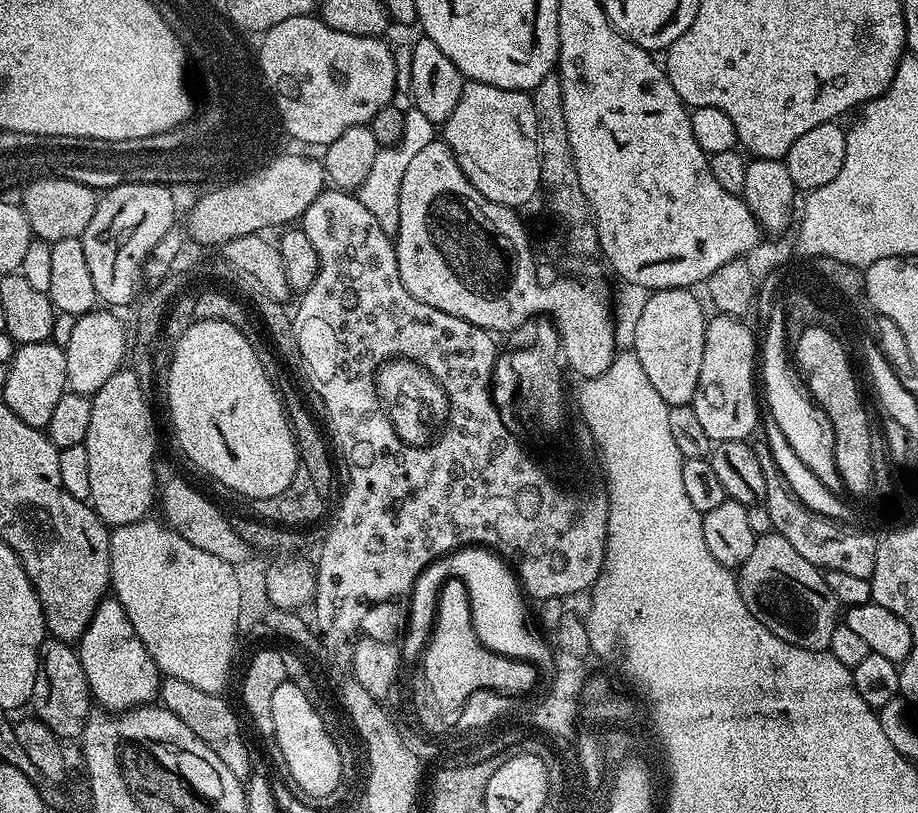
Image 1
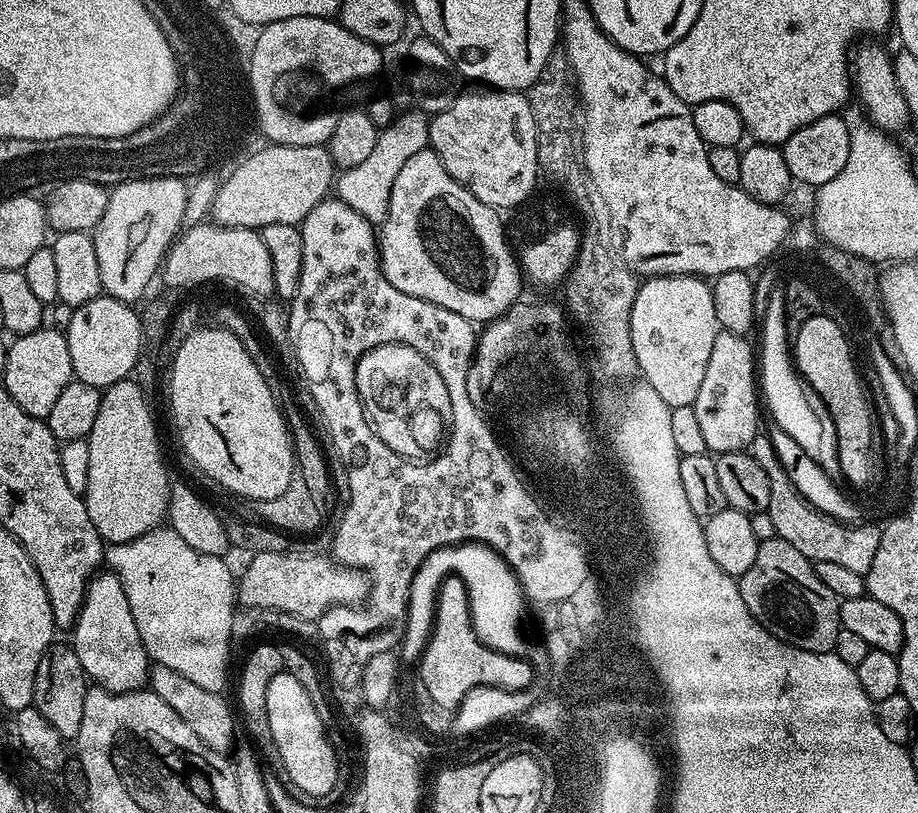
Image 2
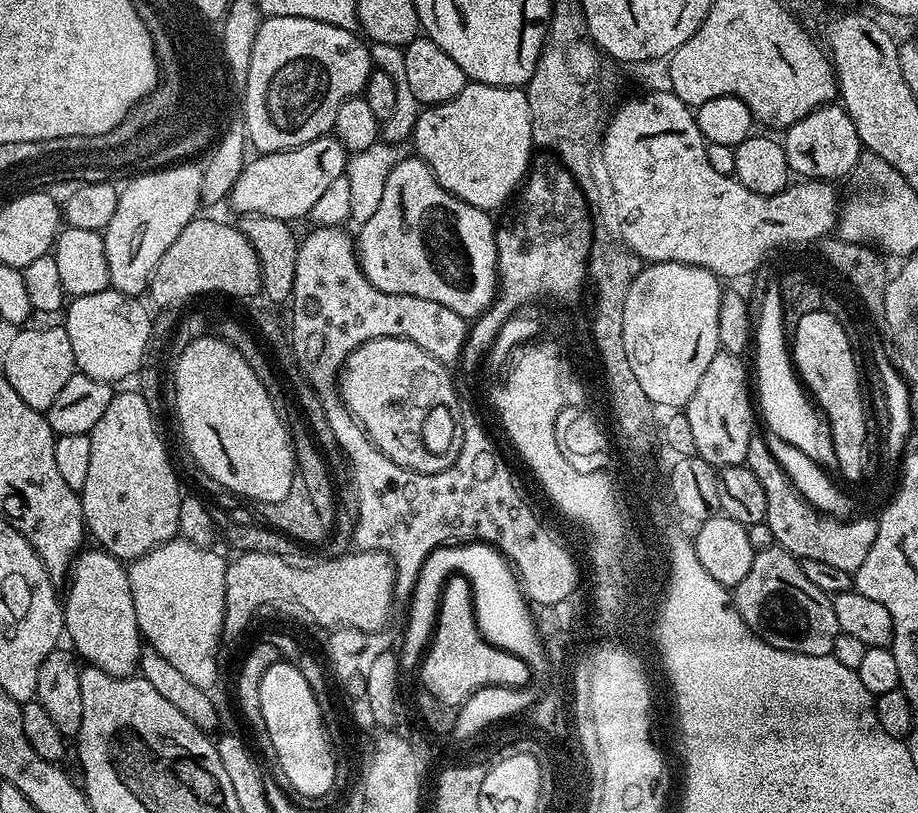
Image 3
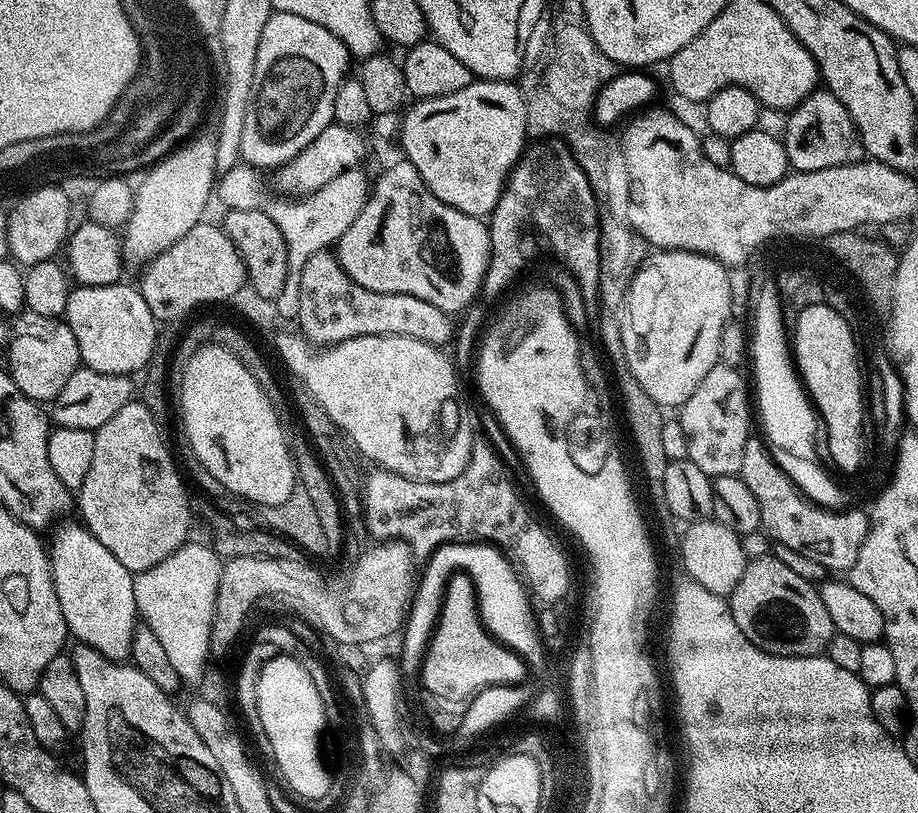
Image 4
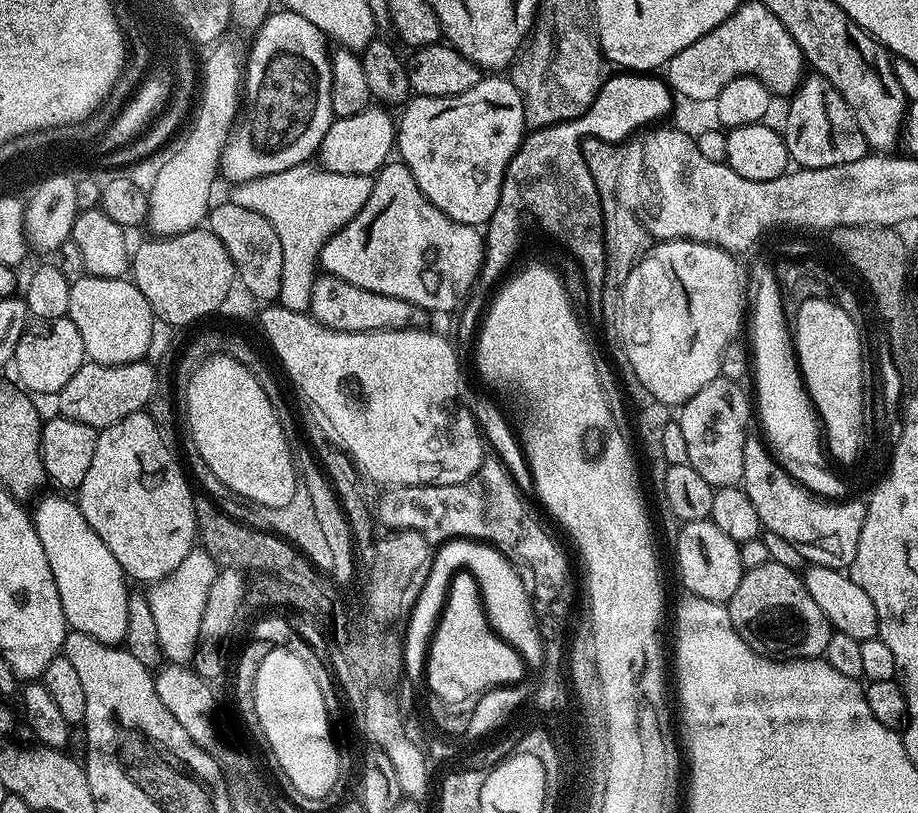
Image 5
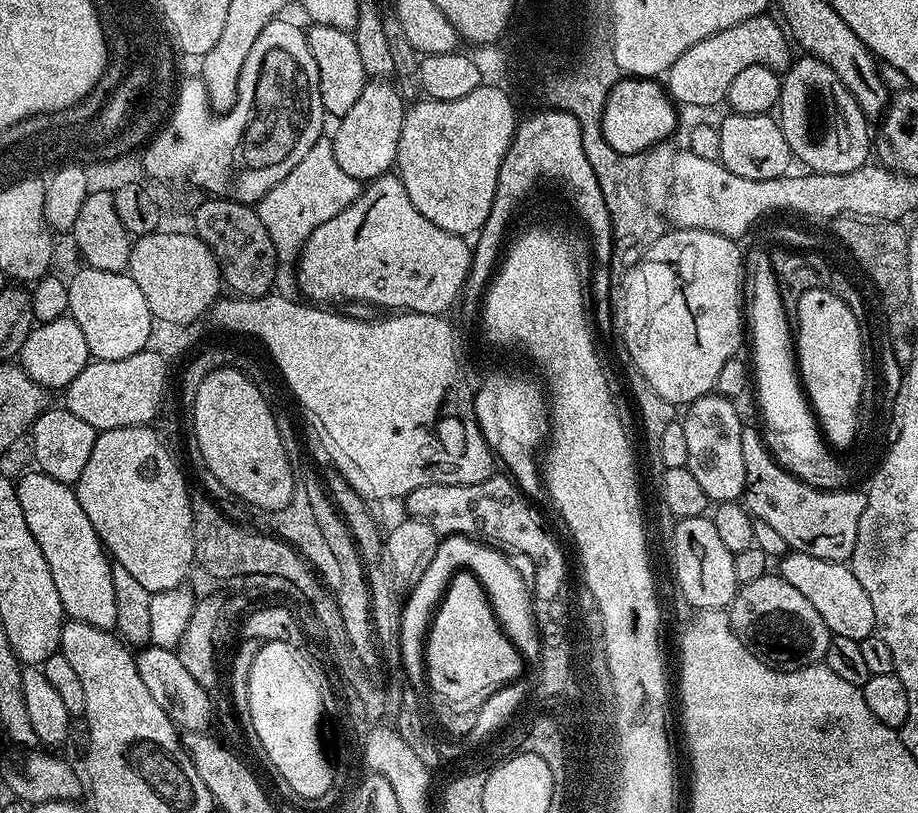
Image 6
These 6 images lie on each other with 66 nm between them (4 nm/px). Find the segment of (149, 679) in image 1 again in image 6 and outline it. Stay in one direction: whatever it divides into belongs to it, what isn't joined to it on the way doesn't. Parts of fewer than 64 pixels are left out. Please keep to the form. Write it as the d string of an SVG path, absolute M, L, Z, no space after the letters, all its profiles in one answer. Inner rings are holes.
M31 471L26 473L21 480L15 481L18 506L22 506L26 526L30 526L30 534L34 534L34 542L38 542L38 550L42 550L42 558L46 558L46 566L50 566L54 587L58 589L58 598L62 598L65 617L81 620L90 626L115 629L118 602L114 594L113 561L104 545L101 544L94 526L90 526L90 518L86 518L86 510L82 510L82 502L78 502L75 487L50 478L45 472Z

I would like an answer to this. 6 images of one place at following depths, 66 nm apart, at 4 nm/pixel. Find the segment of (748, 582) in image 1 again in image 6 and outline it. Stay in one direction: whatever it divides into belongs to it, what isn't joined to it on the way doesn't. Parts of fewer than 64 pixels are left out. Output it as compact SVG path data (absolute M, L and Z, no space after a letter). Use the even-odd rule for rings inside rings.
M778 574L754 578L754 582L739 585L736 597L726 611L736 637L759 660L781 670L821 663L833 638L826 622L822 622L822 614L818 614L814 605Z

